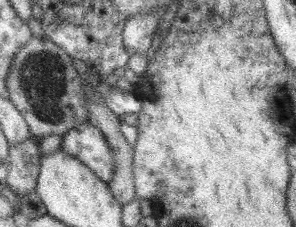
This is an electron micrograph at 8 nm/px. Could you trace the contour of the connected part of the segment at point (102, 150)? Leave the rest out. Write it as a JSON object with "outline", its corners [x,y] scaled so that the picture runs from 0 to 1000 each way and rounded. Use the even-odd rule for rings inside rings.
{"outline":[[[301,537],[267,542],[226,577],[199,656],[233,692],[260,696],[348,802],[368,802],[392,758],[385,661],[372,652],[345,581]]]}

